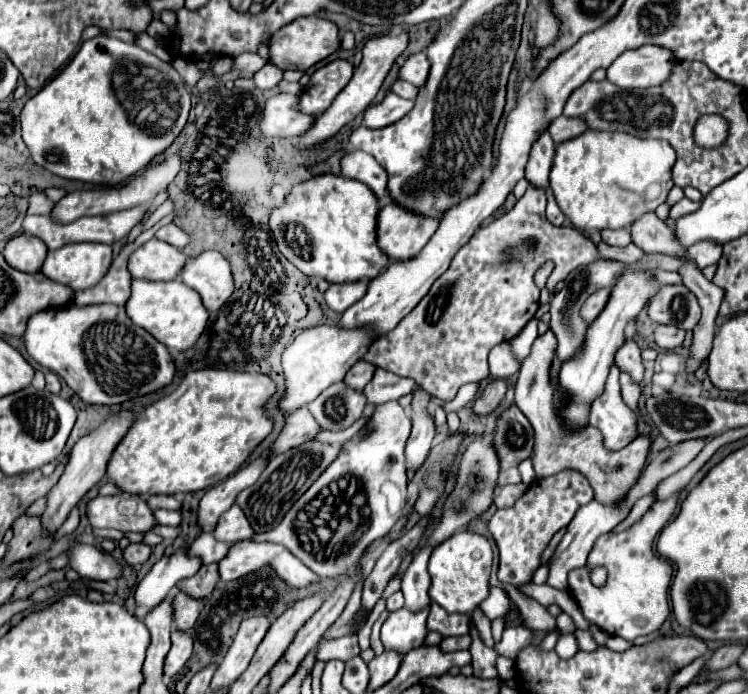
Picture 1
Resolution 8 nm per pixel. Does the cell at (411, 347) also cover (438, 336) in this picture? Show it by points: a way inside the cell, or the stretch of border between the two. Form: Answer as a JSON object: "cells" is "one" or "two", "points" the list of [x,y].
{"cells":"one","points":[[423,337]]}

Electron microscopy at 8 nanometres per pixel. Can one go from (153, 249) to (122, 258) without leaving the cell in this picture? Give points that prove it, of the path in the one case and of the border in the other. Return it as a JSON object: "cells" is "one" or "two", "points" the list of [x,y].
{"cells":"two","points":[[133,278],[128,270],[129,257],[140,246],[143,246],[148,240],[155,237]]}

